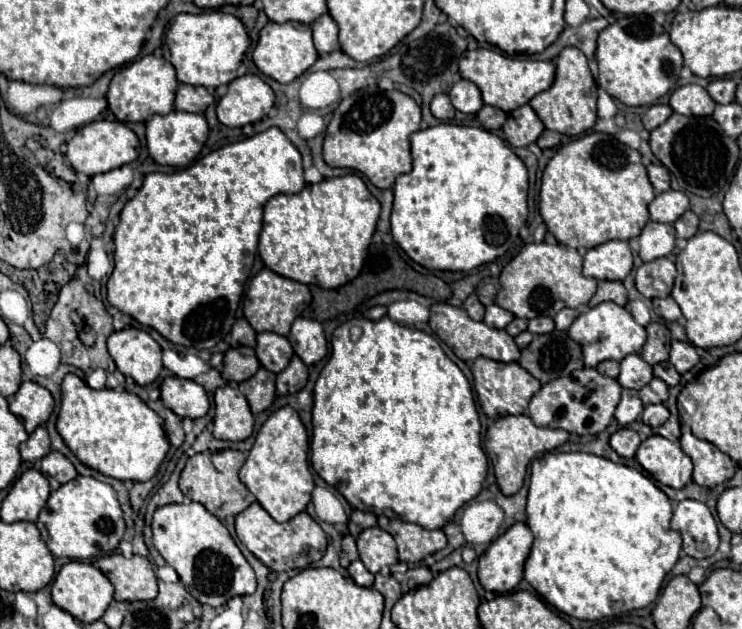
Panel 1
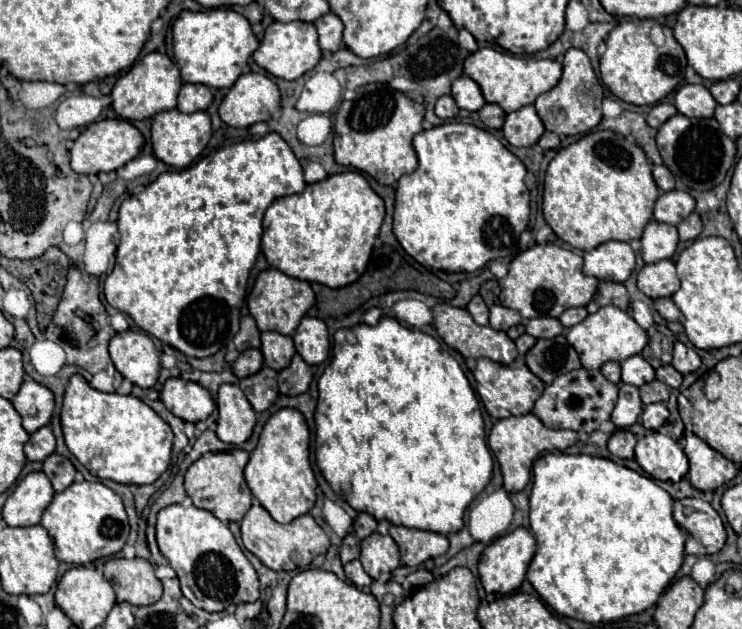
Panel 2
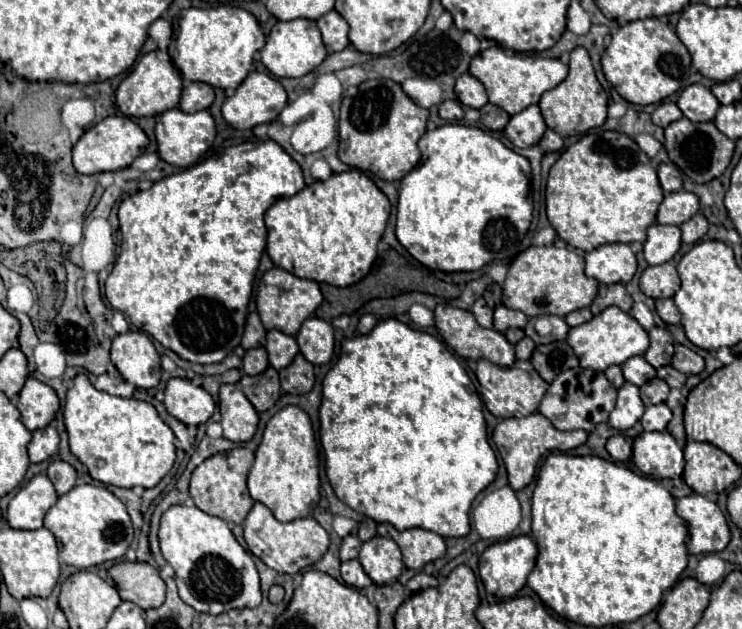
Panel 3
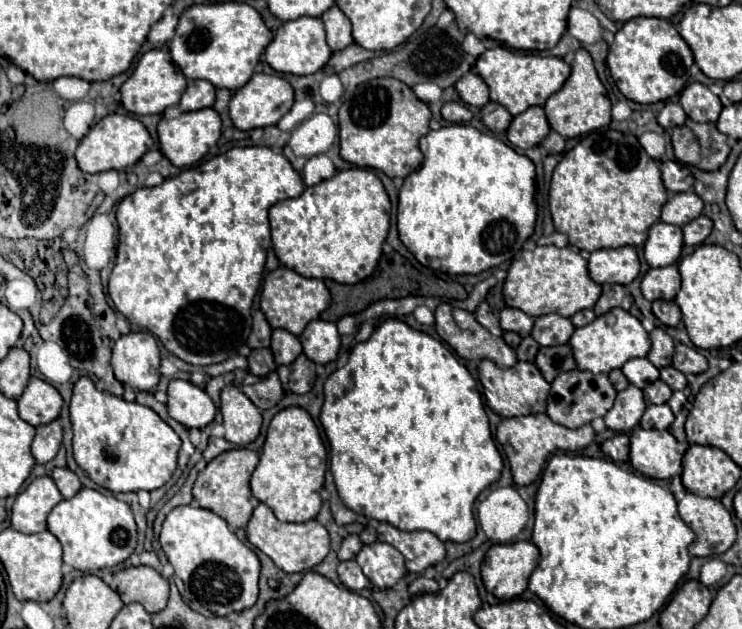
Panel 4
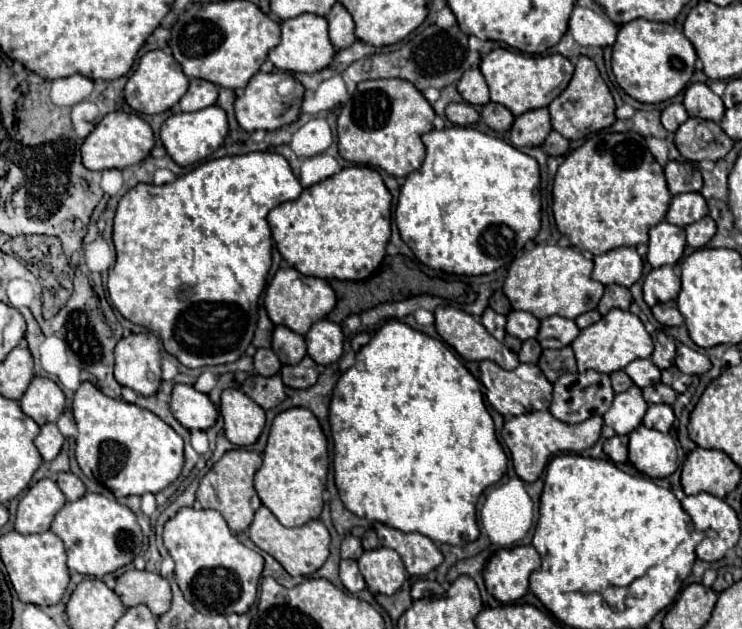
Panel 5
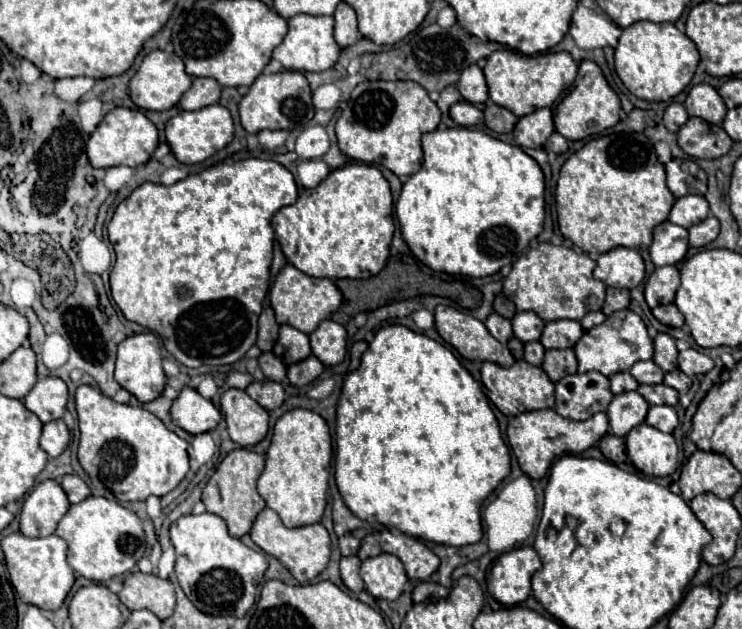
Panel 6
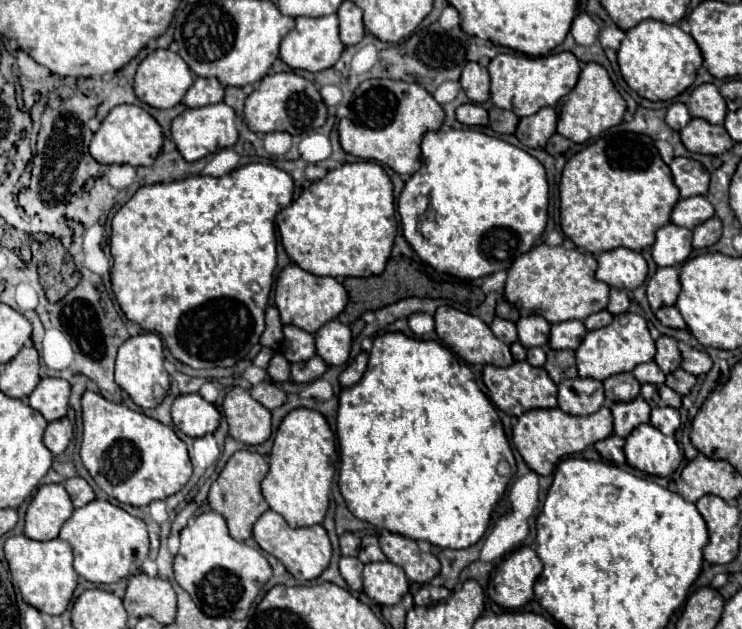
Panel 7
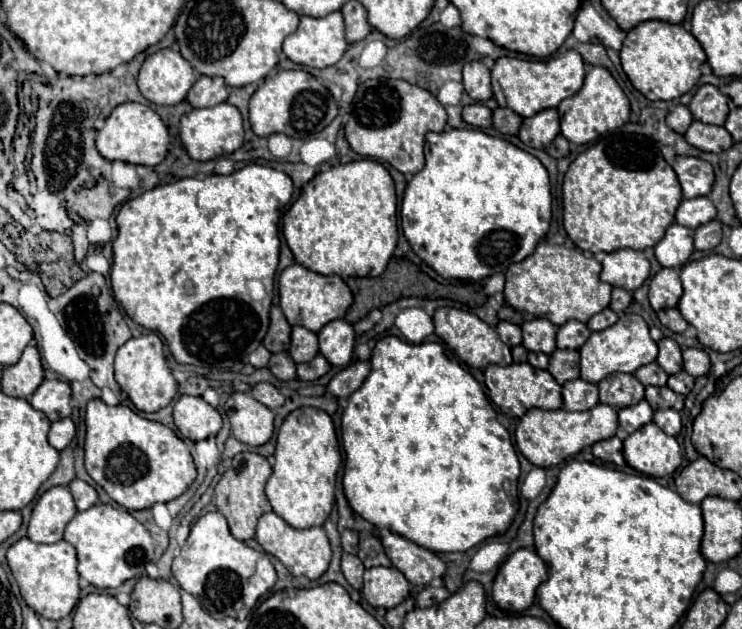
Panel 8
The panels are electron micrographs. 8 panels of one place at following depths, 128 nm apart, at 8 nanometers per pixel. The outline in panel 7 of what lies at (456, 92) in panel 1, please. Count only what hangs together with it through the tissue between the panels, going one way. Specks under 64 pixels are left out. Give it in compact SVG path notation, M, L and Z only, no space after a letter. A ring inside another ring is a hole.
M468 62L462 70L460 76L460 86L466 92L466 96L472 102L486 102L490 98L490 78L488 78L488 70L484 66L480 66L478 62Z

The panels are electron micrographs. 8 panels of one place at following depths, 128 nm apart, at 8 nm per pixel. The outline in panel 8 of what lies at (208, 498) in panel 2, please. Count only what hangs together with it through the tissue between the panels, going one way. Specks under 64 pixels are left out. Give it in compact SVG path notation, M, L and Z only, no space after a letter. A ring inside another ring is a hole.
M242 452L238 456L234 456L232 466L222 474L216 490L214 490L214 504L218 508L218 512L224 514L224 518L228 520L230 532L234 538L238 540L250 540L254 538L254 530L256 530L256 522L262 514L270 512L272 506L264 494L264 484L272 474L272 466L268 464L268 460L256 452Z

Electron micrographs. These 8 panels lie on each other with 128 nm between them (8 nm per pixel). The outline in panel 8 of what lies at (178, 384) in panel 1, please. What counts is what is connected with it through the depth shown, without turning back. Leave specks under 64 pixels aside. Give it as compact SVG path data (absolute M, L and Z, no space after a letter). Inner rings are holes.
M180 396L174 404L174 424L186 438L198 442L218 434L222 416L200 396Z

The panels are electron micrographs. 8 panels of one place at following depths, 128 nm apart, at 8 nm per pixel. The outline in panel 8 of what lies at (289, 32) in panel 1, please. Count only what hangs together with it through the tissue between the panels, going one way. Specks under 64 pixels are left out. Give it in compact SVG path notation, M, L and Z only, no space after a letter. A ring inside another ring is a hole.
M332 12L324 18L310 18L310 16L302 16L300 18L300 26L296 32L292 32L286 40L284 40L284 54L300 64L300 66L308 66L308 68L328 68L334 66L344 50L346 50L348 42L344 38L344 20L340 12Z

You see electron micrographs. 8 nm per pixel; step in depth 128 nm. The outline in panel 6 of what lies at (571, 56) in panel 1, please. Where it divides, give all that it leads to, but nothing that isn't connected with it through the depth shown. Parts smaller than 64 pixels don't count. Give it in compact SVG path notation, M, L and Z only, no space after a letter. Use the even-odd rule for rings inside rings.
M582 60L578 68L578 76L568 92L554 106L554 126L556 132L568 140L582 140L588 136L596 136L606 128L612 128L620 120L620 100L616 92L608 86L602 70L592 60Z

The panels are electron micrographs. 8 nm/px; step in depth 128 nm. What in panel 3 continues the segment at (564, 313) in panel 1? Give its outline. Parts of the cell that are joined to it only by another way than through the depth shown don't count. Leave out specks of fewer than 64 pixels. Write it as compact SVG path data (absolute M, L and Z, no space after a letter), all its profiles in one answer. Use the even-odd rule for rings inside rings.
M582 308L582 310L576 310L576 312L570 312L564 320L568 322L568 326L580 326L584 322L588 322L592 318L592 312L590 308Z

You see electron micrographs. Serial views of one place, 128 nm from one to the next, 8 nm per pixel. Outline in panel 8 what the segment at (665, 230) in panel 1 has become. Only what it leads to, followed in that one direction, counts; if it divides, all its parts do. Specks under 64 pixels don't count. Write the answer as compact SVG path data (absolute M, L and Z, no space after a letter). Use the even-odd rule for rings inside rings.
M680 224L668 226L664 238L654 246L658 262L664 268L684 266L688 262L690 254L694 252L692 236L694 236L694 230L690 230L686 226L680 226Z

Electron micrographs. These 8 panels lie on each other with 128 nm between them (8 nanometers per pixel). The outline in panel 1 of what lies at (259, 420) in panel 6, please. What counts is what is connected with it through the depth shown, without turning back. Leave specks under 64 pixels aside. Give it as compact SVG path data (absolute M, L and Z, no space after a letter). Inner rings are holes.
M222 386L214 394L216 416L214 416L214 436L220 440L246 440L254 430L254 416L250 412L248 400L234 386Z

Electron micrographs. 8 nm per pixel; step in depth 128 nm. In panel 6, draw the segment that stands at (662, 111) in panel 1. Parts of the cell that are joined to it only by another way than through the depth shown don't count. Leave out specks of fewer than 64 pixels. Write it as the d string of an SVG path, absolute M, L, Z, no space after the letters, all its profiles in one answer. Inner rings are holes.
M670 104L664 112L664 126L670 130L670 132L678 132L680 126L688 120L688 114L684 110L682 104Z

